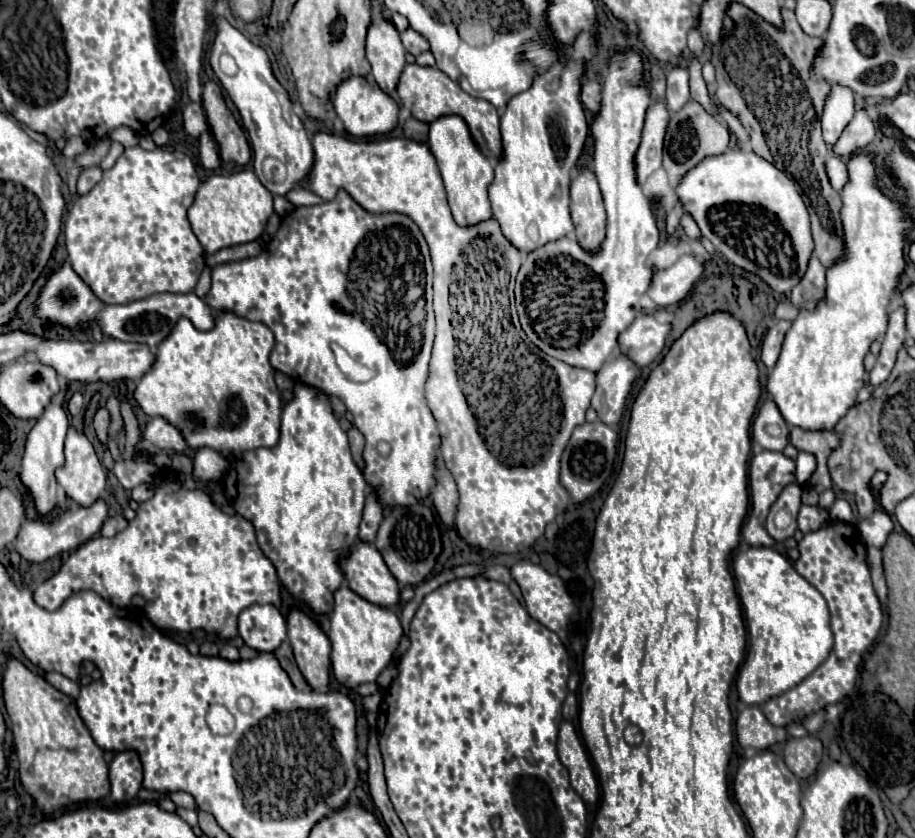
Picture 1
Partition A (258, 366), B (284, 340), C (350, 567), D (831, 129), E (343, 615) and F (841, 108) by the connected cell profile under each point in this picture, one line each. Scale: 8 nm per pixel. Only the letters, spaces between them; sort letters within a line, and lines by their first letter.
A
B
C
D F
E

